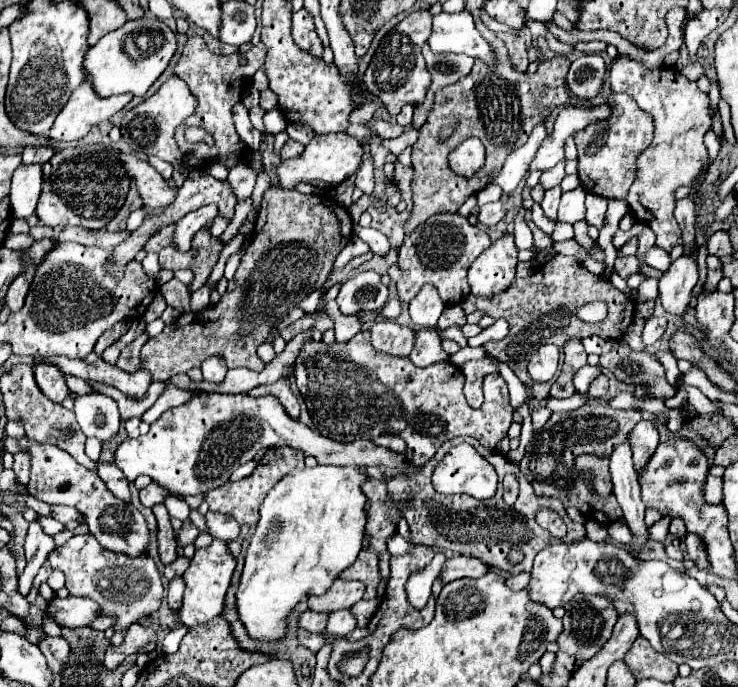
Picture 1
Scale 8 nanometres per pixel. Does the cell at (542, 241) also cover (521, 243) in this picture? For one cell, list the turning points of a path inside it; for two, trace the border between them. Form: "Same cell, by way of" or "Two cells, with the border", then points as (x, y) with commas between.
Two cells, with the border (527, 212), (525, 215), (525, 219), (533, 232), (534, 245), (538, 251)

